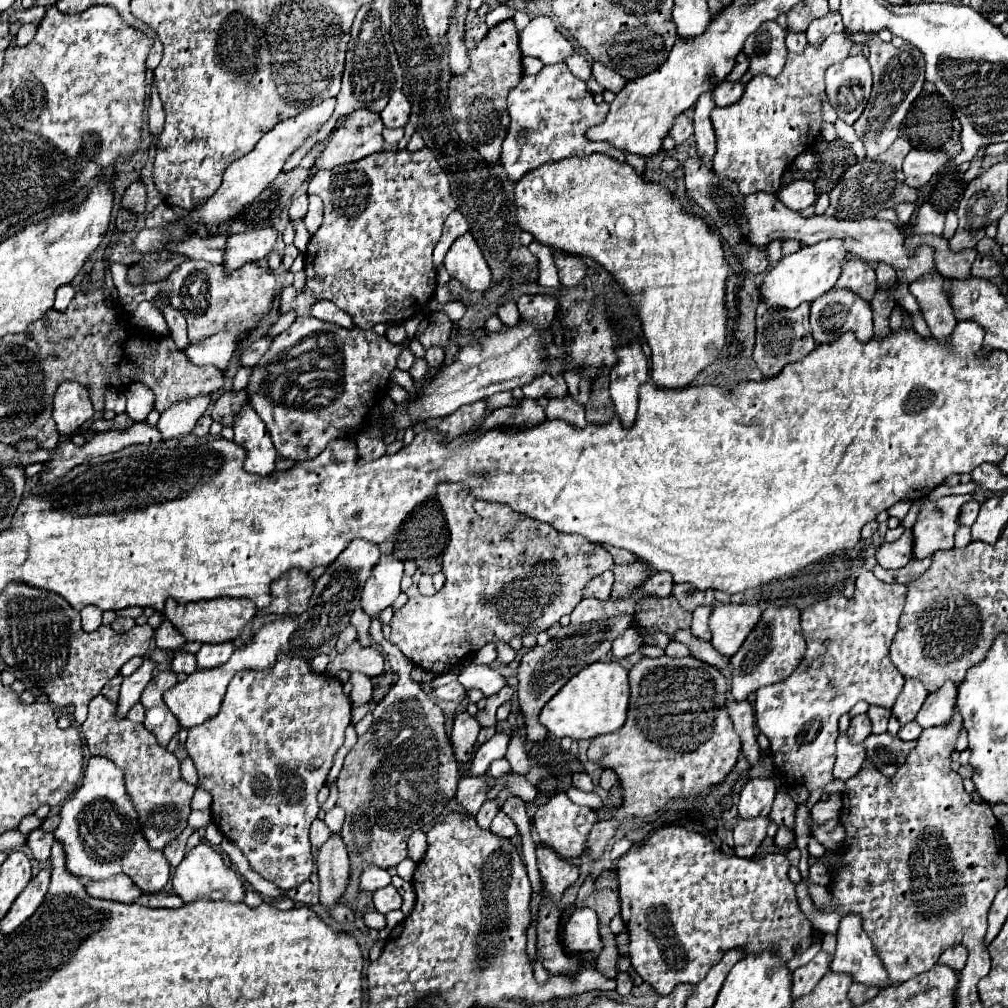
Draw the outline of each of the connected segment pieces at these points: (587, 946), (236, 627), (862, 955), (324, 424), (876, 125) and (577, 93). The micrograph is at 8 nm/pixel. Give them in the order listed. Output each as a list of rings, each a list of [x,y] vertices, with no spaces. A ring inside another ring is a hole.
[[[576,907],[564,927],[562,943],[572,953],[588,953],[598,957],[602,953],[602,941],[598,935],[598,917],[588,907]]]
[[[174,599],[166,601],[164,607],[166,619],[188,639],[188,641],[200,641],[200,643],[226,643],[240,637],[242,629],[248,621],[256,615],[256,603],[250,599],[210,599],[210,601],[198,601],[198,603],[178,603]]]
[[[848,913],[838,925],[838,945],[832,959],[832,971],[848,973],[854,981],[864,985],[892,985],[878,959],[872,941],[862,929],[862,917],[858,913]]]
[[[298,317],[284,333],[274,337],[274,345],[266,351],[262,361],[254,365],[246,393],[260,419],[266,423],[278,455],[294,461],[316,457],[330,441],[350,437],[358,427],[362,427],[370,411],[374,411],[386,397],[390,385],[388,379],[396,369],[396,359],[402,349],[404,345],[390,343],[384,335],[376,335],[372,329],[344,329],[316,317]]]
[[[868,33],[868,41],[864,43],[868,47],[868,57],[874,73],[874,89],[870,95],[870,101],[860,115],[860,119],[854,123],[856,135],[862,139],[866,149],[866,159],[876,159],[880,153],[884,153],[894,139],[900,135],[900,127],[904,117],[908,115],[914,99],[922,91],[924,83],[924,57],[920,49],[914,45],[904,43],[900,49],[892,43],[880,41],[878,33]]]
[[[566,63],[542,67],[536,75],[524,75],[522,81],[508,95],[510,125],[502,143],[500,165],[506,169],[510,181],[520,181],[526,173],[544,163],[562,161],[568,157],[586,157],[592,153],[604,153],[614,157],[618,151],[610,143],[594,143],[586,137],[592,125],[606,119],[610,111],[608,103],[594,103],[586,83],[576,79]]]

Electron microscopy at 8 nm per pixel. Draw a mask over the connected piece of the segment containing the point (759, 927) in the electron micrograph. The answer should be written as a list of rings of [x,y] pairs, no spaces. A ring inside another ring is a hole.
[[[668,825],[668,827],[656,829],[644,845],[640,845],[638,849],[630,849],[626,855],[622,855],[618,859],[618,867],[616,867],[618,885],[620,885],[618,893],[620,893],[620,901],[622,901],[622,913],[620,915],[626,923],[628,933],[630,933],[630,957],[634,961],[636,973],[642,977],[644,983],[654,987],[660,995],[670,995],[672,989],[680,983],[700,983],[708,975],[710,967],[714,967],[726,951],[736,949],[736,947],[746,949],[746,953],[754,953],[754,951],[762,951],[762,949],[776,949],[776,951],[780,951],[780,957],[784,961],[790,961],[794,955],[802,955],[812,943],[812,925],[806,919],[806,915],[800,911],[794,883],[788,879],[788,867],[790,867],[790,863],[788,863],[786,855],[782,855],[782,853],[770,853],[762,859],[728,857],[720,849],[716,849],[708,837],[704,837],[696,831],[688,831],[686,827]]]

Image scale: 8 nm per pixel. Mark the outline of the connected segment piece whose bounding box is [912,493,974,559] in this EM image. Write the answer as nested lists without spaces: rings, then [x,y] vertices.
[[[974,493],[970,495],[946,495],[934,503],[924,503],[914,531],[914,545],[916,545],[916,557],[924,559],[930,557],[938,549],[952,549],[954,547],[954,533],[958,529],[958,517],[960,509],[966,501],[974,499]]]

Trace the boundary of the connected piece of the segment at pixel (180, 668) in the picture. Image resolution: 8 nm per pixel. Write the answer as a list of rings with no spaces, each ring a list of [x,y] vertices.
[[[176,653],[172,659],[172,671],[174,673],[194,673],[196,671],[196,657],[192,653]]]

